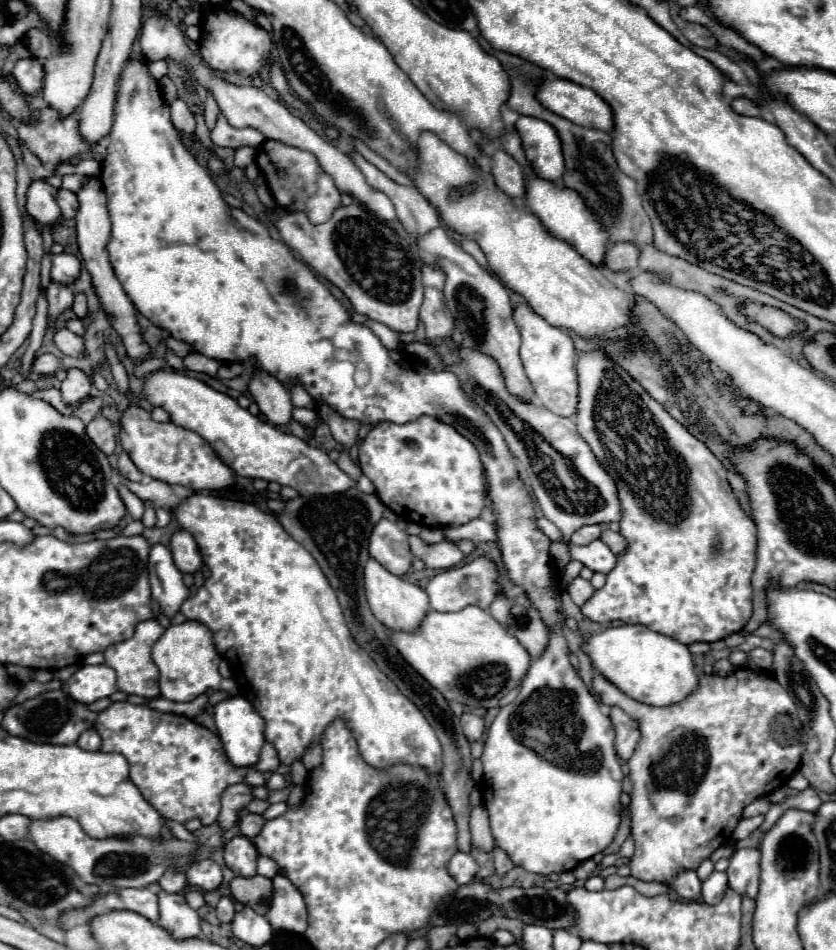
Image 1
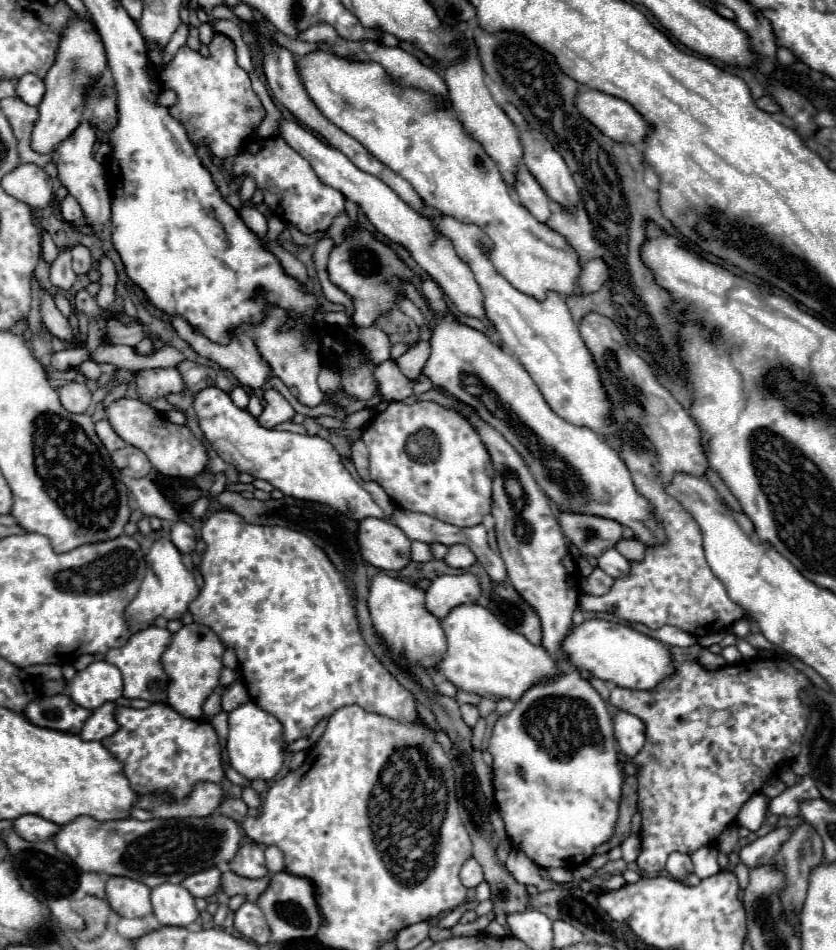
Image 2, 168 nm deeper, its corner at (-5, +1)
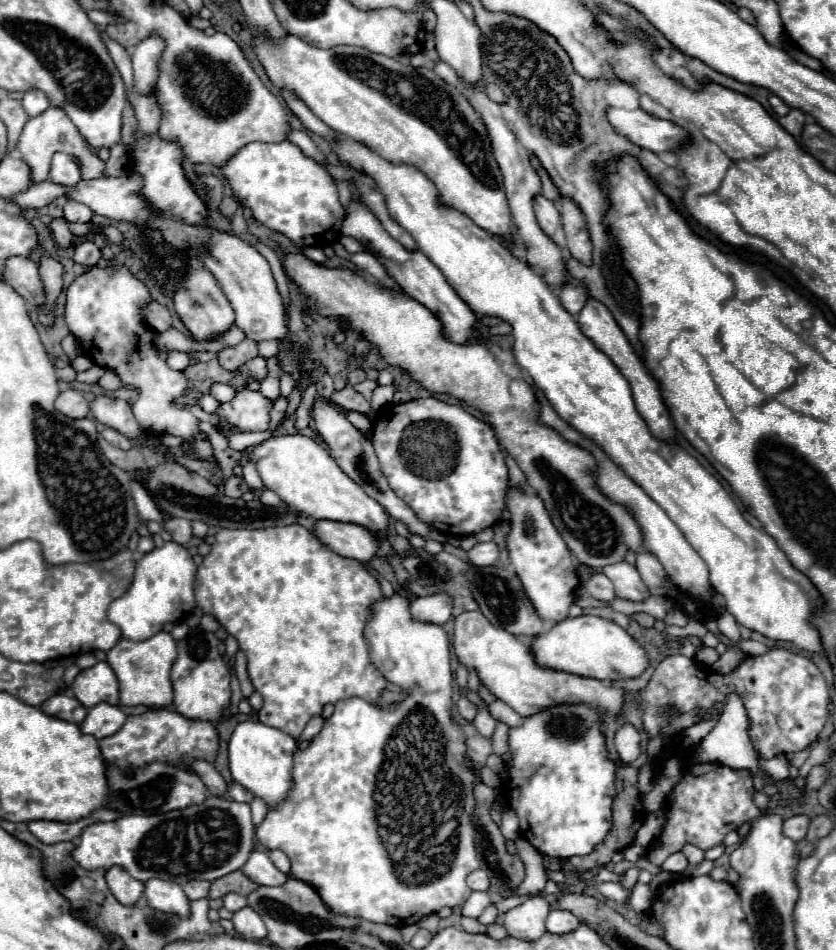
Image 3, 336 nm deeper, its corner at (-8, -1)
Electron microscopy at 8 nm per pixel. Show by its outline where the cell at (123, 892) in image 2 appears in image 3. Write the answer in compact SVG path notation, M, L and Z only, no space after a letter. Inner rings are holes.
M110 868L106 878L110 892L120 904L138 904L144 896L144 884L134 880L124 868Z

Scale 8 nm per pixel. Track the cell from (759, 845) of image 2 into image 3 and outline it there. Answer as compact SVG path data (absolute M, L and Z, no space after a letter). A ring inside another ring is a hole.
M792 816L784 822L784 836L788 836L790 840L794 842L800 842L804 836L806 836L806 830L808 830L808 824L810 824L810 818L806 816Z

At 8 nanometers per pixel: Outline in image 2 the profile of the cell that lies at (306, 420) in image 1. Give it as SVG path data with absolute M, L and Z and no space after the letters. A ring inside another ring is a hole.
M267 390L265 400L267 400L267 406L261 412L261 416L257 416L257 422L263 428L275 428L277 424L287 422L287 420L293 418L295 410L291 408L291 404L277 390Z

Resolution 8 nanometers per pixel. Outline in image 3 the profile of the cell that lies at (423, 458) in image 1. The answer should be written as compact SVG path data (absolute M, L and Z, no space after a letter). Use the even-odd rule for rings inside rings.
M432 396L408 400L404 404L388 404L378 410L374 418L372 446L390 488L418 514L420 520L432 524L442 534L470 536L494 526L500 520L508 488L508 468L494 430L486 422L474 418L462 406L452 406Z

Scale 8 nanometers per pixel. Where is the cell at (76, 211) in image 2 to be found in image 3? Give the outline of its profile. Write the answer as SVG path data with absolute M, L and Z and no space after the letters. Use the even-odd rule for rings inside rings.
M68 200L64 206L64 218L68 222L90 222L94 216L94 212L90 210L90 206L78 202L78 200Z

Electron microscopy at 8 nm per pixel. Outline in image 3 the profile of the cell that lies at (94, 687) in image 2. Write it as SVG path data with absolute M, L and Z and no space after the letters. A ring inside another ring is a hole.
M98 662L96 666L82 670L72 684L72 692L86 708L100 702L118 704L118 680L106 662Z

